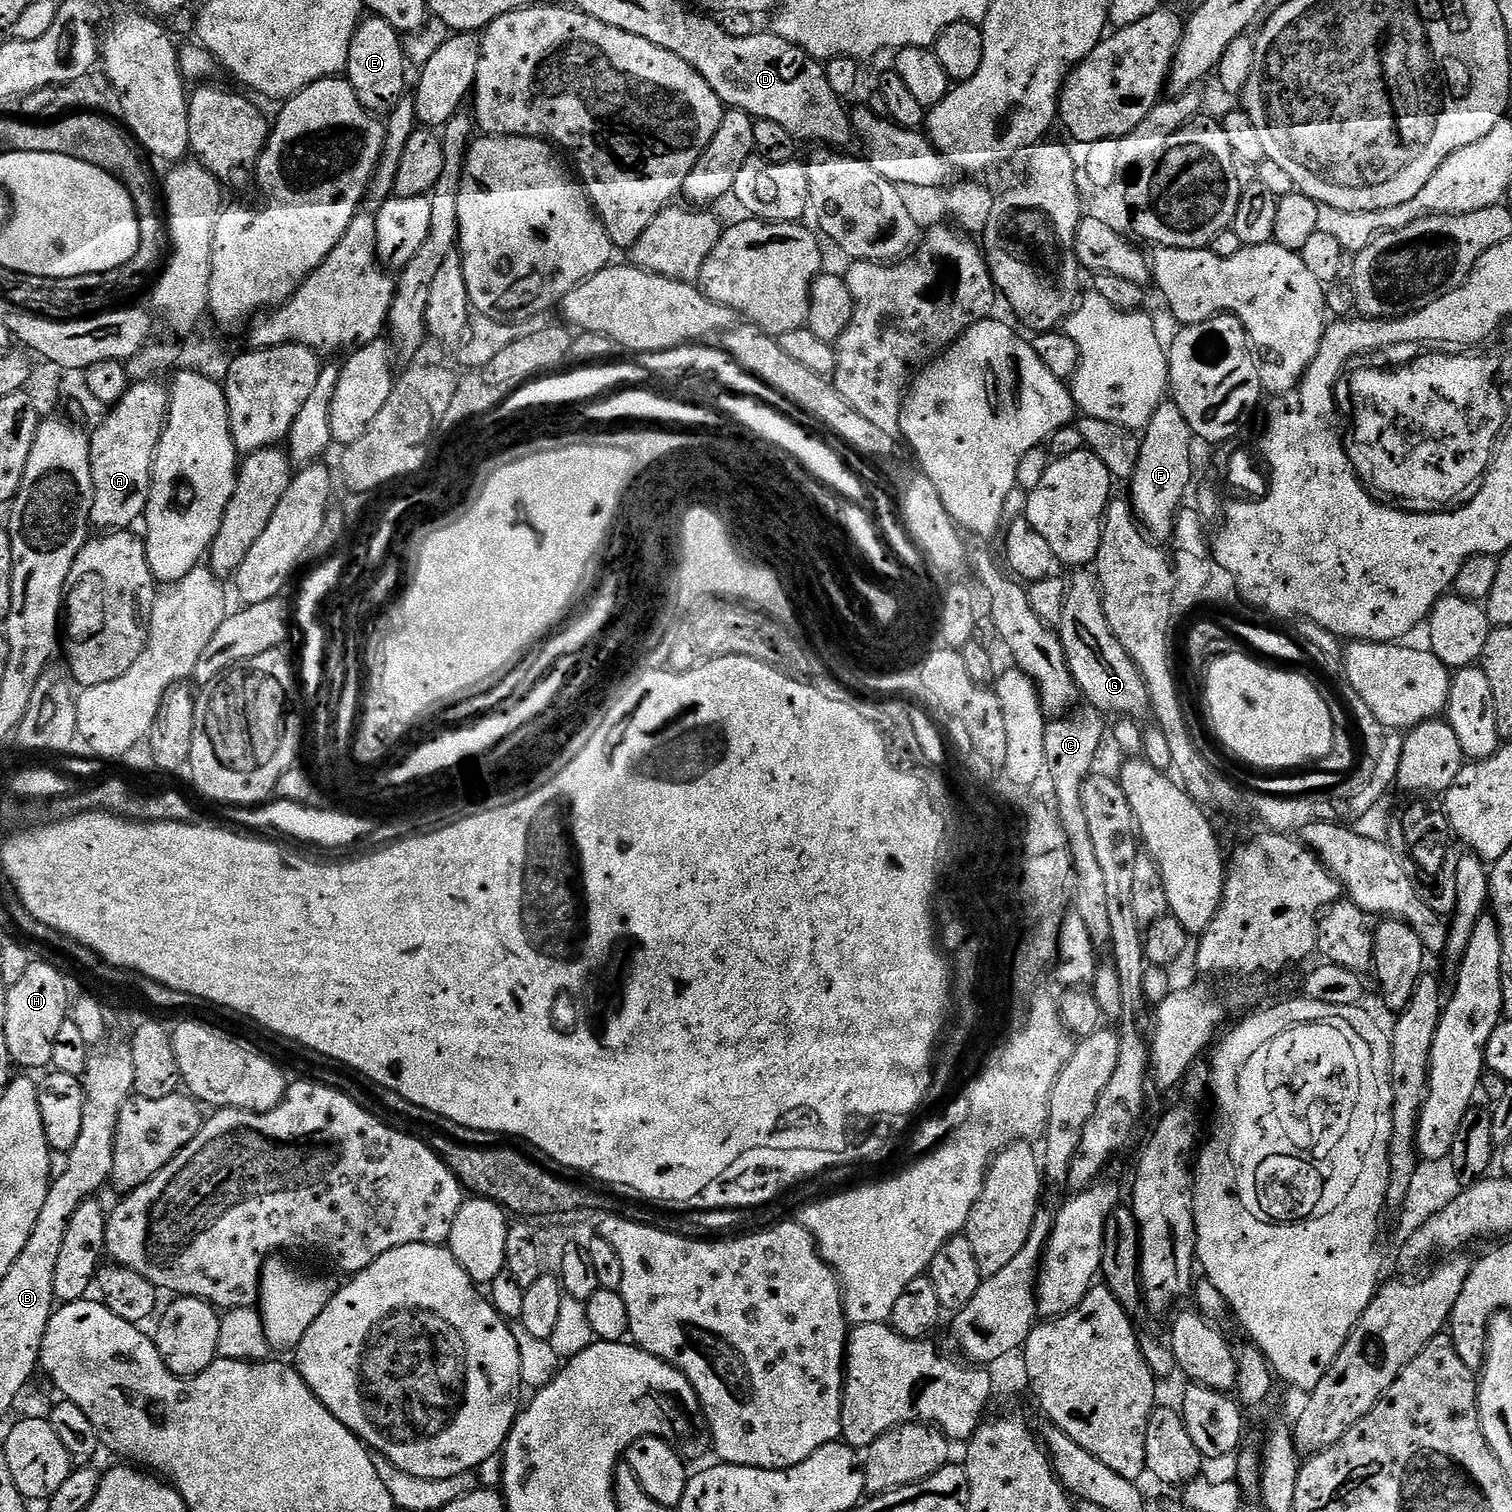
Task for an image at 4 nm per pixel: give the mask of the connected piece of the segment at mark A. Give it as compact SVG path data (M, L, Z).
M159 379L135 381L126 390L124 397L111 409L112 412L104 420L104 425L90 436L90 466L94 478L92 491L91 523L100 530L128 530L132 523L143 517L148 505L148 495L152 489L152 463L156 461L156 447L168 422L168 401L170 392L167 387L160 385Z

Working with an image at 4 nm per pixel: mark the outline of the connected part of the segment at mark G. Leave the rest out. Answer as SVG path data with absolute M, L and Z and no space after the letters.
M1076 570L1067 581L1067 596L1058 623L1060 641L1066 650L1066 662L1076 687L1089 705L1103 714L1113 712L1113 717L1148 716L1148 687L1138 666L1126 654L1122 642L1114 638L1104 613L1104 598L1100 595L1100 581L1095 571Z

